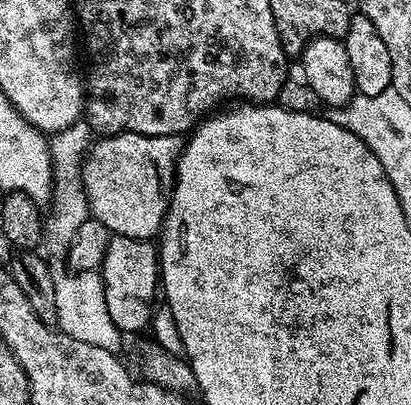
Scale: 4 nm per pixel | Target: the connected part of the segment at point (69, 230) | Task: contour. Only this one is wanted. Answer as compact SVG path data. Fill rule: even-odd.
M78 122L67 126L62 132L52 133L49 140L49 153L53 163L53 194L48 205L47 219L44 221L44 239L49 242L53 252L64 253L71 238L85 220L90 219L89 203L85 201L85 191L81 181L81 165L85 162L85 153L91 143L91 129L88 123Z

